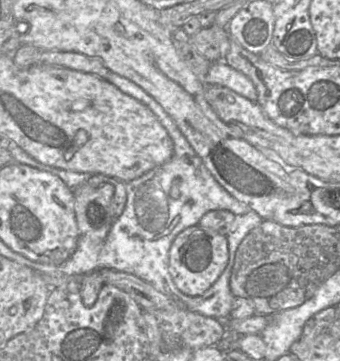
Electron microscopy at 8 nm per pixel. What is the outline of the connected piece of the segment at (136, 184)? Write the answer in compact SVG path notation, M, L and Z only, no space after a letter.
M114 72L106 79L123 93L146 105L158 118L172 139L172 157L161 166L125 183L127 201L122 214L114 219L112 227L96 254L94 271L113 269L132 274L149 283L171 299L178 307L218 320L227 320L235 300L229 286L234 259L228 264L215 283L200 296L183 294L174 284L169 272L169 249L175 237L184 229L198 225L202 216L212 210L228 210L236 216L249 211L254 225L247 234L262 223L263 219L245 203L231 196L212 176L202 159L191 147L162 106L140 86Z

